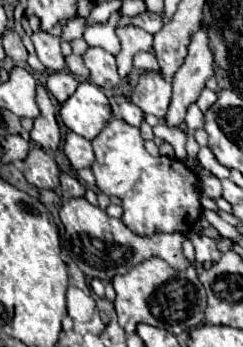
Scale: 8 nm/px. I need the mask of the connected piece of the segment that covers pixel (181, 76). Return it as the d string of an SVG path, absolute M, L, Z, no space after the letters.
M200 23L188 45L188 57L172 79L172 101L166 113L168 127L184 123L190 103L194 103L204 89L204 81L214 75L214 57L208 47L208 25Z

